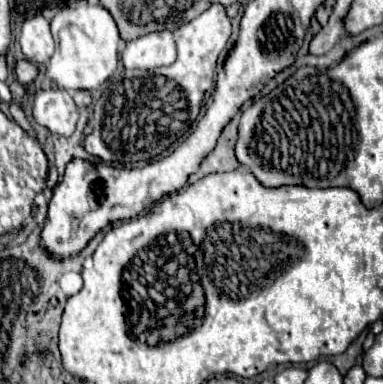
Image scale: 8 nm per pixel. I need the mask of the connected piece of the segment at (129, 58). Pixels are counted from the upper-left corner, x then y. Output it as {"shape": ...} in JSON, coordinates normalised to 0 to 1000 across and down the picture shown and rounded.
{"shape":[[[444,78],[355,99],[334,109],[329,125],[319,130],[319,161],[329,177],[397,182],[397,177],[439,172],[454,156],[460,156],[460,109]]]}

